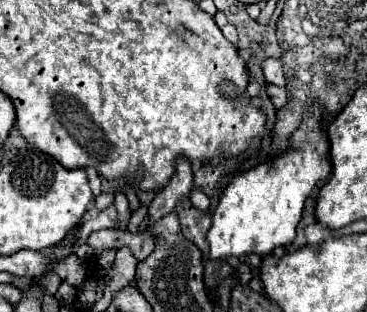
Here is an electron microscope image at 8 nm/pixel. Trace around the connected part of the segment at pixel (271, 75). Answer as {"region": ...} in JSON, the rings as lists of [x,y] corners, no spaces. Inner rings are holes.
{"region":[[[267,58],[261,64],[265,80],[277,86],[285,86],[285,76],[283,76],[283,68],[281,68],[281,60],[279,58]]]}

